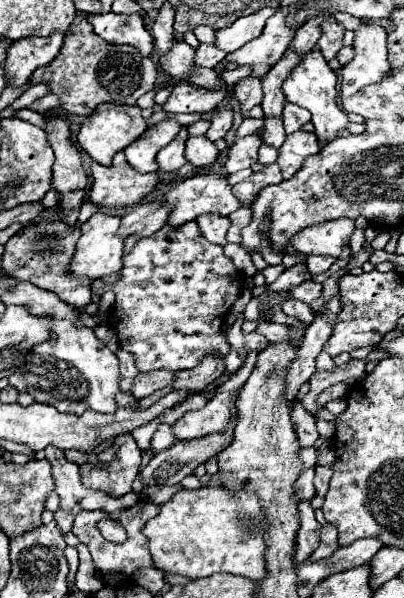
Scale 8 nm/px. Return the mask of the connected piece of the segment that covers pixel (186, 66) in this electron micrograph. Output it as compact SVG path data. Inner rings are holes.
M175 40L171 50L159 56L159 66L175 80L183 80L187 74L191 74L191 70L195 68L195 50L183 42L183 40Z

